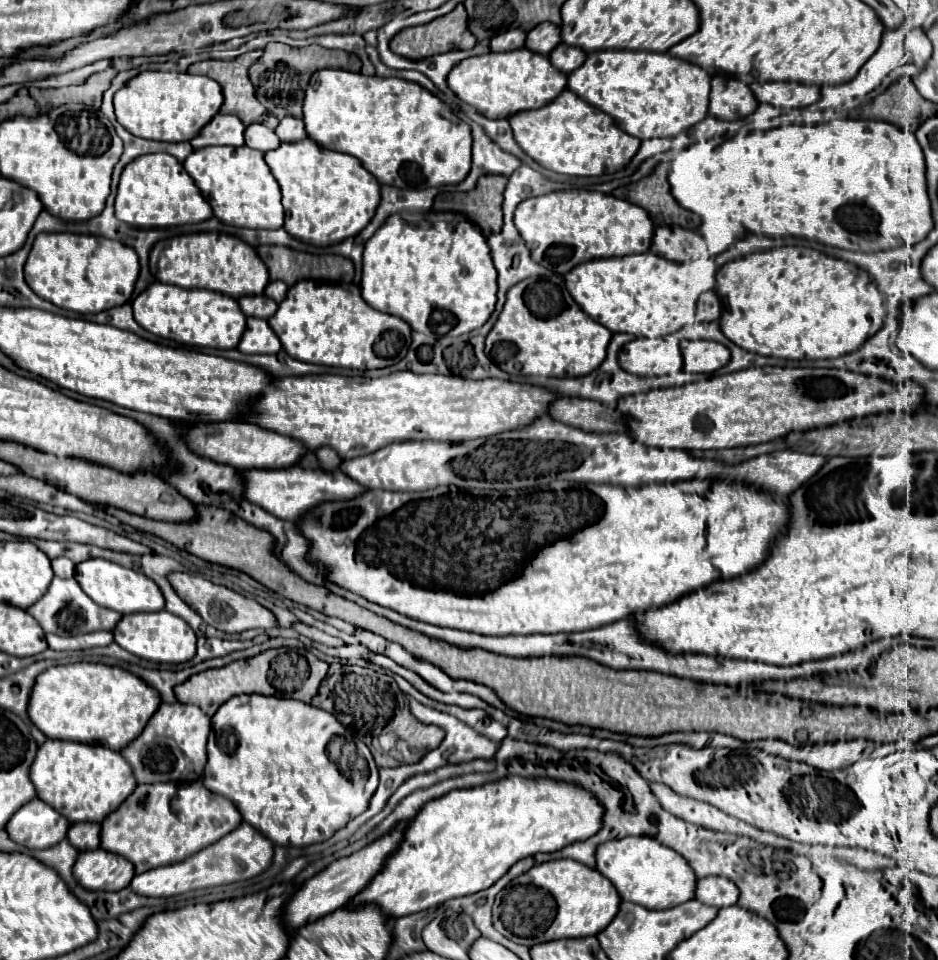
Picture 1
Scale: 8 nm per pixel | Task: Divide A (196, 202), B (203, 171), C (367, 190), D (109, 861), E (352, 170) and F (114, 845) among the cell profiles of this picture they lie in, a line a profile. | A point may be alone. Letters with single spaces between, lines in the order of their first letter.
A
B
C E
D
F

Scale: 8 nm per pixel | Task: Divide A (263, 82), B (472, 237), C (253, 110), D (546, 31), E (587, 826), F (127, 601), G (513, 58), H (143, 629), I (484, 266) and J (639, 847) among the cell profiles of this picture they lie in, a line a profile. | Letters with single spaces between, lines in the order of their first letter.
A
B I
C
D
E
F
G
H
J

